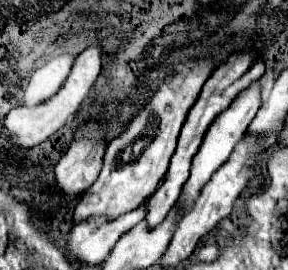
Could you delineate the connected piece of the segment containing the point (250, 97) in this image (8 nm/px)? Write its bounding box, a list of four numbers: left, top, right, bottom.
[175,84,261,216]

